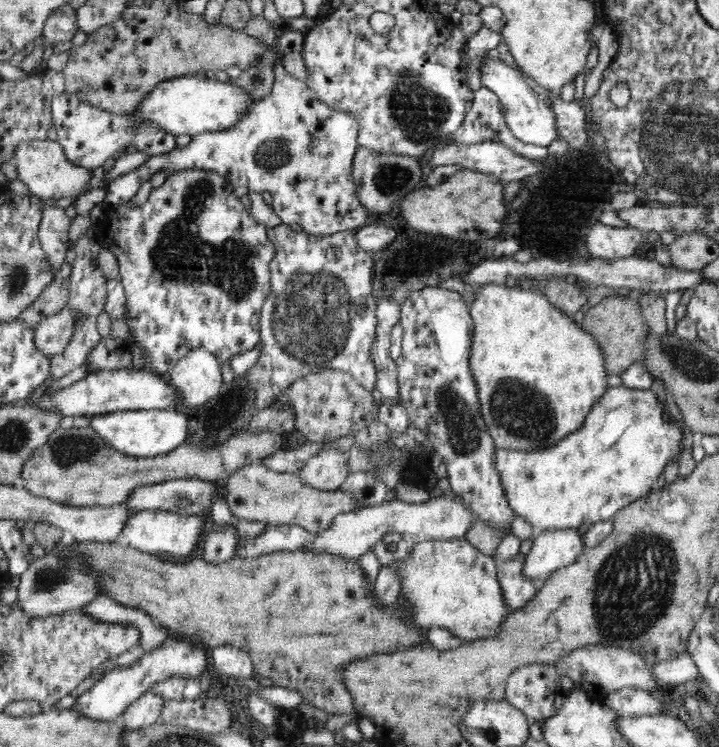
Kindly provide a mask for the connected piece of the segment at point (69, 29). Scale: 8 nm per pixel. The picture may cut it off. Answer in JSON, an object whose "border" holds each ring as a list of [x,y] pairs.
{"border":[[[68,5],[56,8],[44,22],[42,34],[47,46],[71,40],[78,32],[75,9]]]}

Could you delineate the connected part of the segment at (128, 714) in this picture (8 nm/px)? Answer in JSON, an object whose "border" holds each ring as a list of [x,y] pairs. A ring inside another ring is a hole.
{"border":[[[152,690],[140,694],[123,712],[124,726],[128,729],[142,729],[160,721],[166,700]]]}

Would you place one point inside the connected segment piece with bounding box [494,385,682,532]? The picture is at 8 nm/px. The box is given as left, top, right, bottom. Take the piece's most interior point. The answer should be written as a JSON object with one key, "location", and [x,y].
{"location":[625,442]}

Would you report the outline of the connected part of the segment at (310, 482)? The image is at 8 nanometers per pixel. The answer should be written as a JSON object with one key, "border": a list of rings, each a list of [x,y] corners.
{"border":[[[328,449],[305,461],[297,472],[298,478],[307,488],[335,491],[350,474],[348,462],[350,458],[346,459],[340,449]]]}

